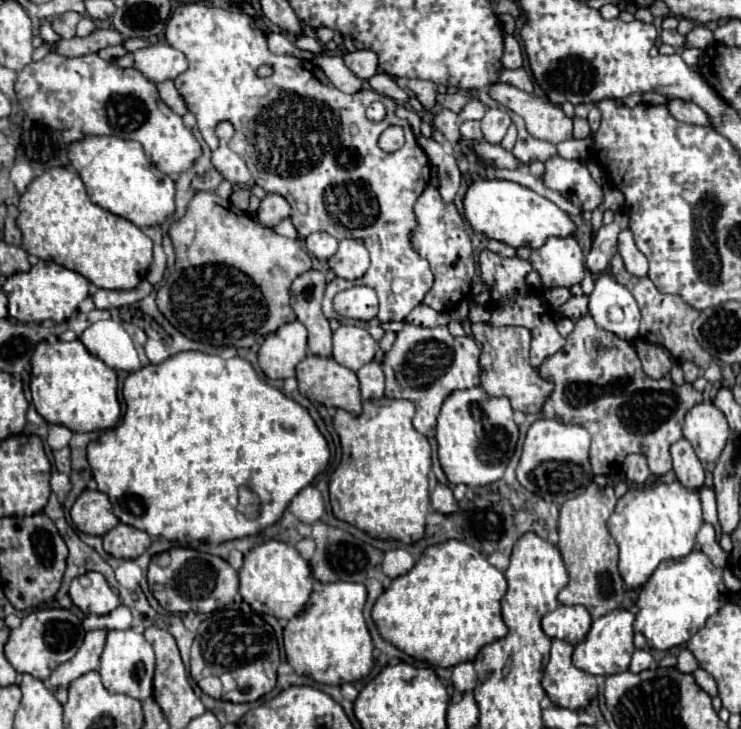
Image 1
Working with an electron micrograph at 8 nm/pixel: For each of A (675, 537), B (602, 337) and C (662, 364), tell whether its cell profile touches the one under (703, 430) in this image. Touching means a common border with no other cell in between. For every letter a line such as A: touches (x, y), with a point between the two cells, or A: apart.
A: apart
B: touches (685, 416)
C: apart

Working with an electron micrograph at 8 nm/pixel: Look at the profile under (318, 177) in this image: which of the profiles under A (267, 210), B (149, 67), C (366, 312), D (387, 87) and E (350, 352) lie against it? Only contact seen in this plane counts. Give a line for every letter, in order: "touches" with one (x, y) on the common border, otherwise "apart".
A: touches (284, 198)
B: touches (180, 52)
C: touches (356, 319)
D: touches (382, 94)
E: touches (361, 327)

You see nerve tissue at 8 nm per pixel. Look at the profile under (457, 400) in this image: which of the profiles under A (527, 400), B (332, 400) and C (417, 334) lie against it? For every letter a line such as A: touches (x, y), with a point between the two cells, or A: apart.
A: touches (497, 396)
B: apart
C: touches (444, 401)

